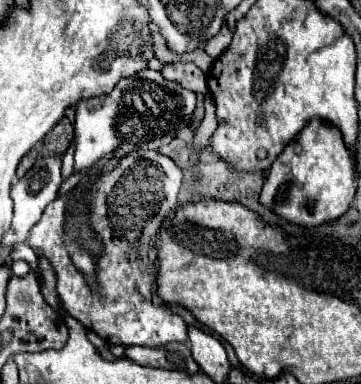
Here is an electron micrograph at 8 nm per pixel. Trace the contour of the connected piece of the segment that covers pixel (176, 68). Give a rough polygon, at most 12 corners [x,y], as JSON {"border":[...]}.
{"border":[[171,63],[161,73],[195,93],[207,91],[207,75],[193,63]]}

